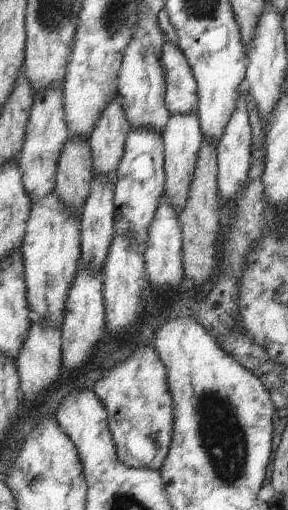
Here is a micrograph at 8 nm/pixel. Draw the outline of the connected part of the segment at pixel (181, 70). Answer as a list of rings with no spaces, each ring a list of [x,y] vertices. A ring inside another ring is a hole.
[[[167,40],[162,46],[161,63],[166,71],[166,109],[170,114],[196,112],[198,102],[192,70],[179,48]]]

